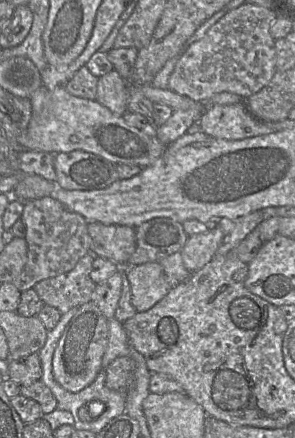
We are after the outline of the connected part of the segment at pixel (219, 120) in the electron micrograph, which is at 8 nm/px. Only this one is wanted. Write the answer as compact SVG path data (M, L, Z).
M245 101L231 105L209 105L198 121L198 126L205 134L225 140L241 140L273 133L272 124L255 119L247 110Z

